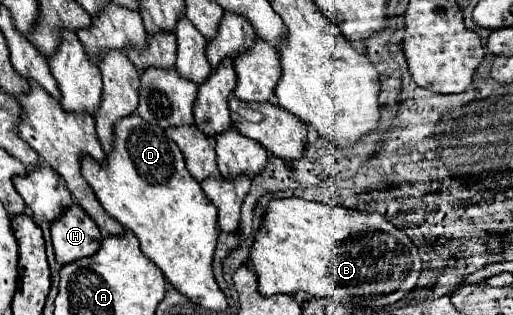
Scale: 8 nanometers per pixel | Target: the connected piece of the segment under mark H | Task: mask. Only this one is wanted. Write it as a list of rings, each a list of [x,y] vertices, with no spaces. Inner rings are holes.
[[[71,205],[57,221],[51,221],[51,239],[57,261],[65,265],[93,255],[99,247],[101,233],[95,221],[79,205]]]

